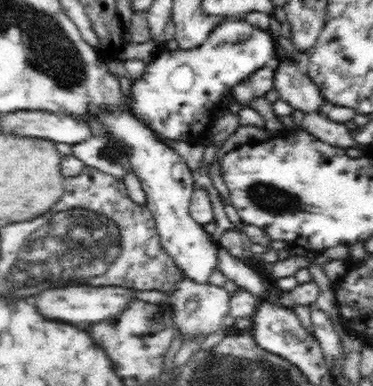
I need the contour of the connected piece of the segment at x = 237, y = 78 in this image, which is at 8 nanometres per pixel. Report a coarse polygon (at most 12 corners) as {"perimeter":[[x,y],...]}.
{"perimeter":[[230,18],[163,49],[130,111],[158,139],[202,137],[209,108],[271,57],[269,30]]}

